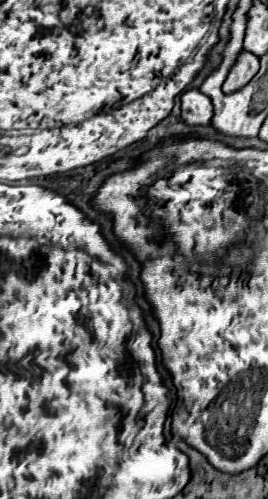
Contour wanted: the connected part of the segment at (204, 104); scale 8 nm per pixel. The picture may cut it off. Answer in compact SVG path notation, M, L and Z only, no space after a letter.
M189 89L181 95L181 119L187 125L207 125L213 117L211 99L199 89Z

